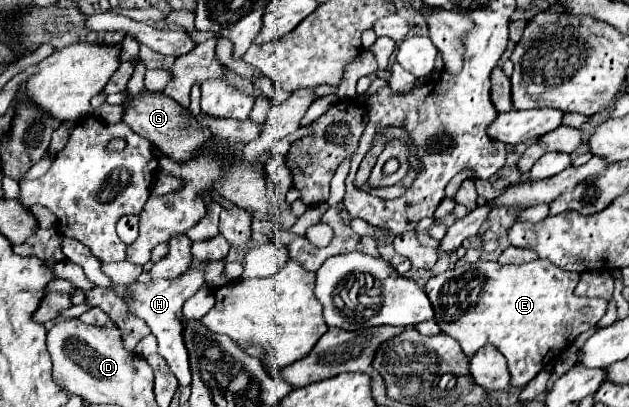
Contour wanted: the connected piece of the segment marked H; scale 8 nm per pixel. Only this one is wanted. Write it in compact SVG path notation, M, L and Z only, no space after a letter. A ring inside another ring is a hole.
M188 270L182 278L176 280L154 280L152 284L140 284L136 282L130 292L134 296L134 304L132 304L132 314L136 314L138 318L142 318L152 334L158 338L158 354L168 362L172 374L178 378L180 386L190 386L190 366L188 366L188 352L184 346L184 338L182 338L182 304L194 296L204 284L204 274L200 270Z

